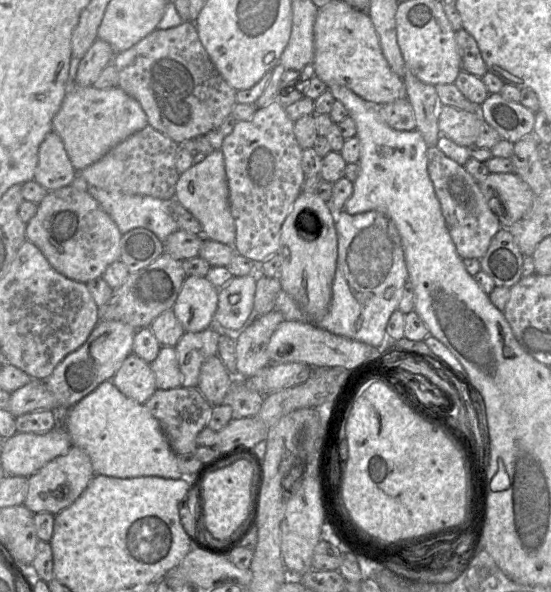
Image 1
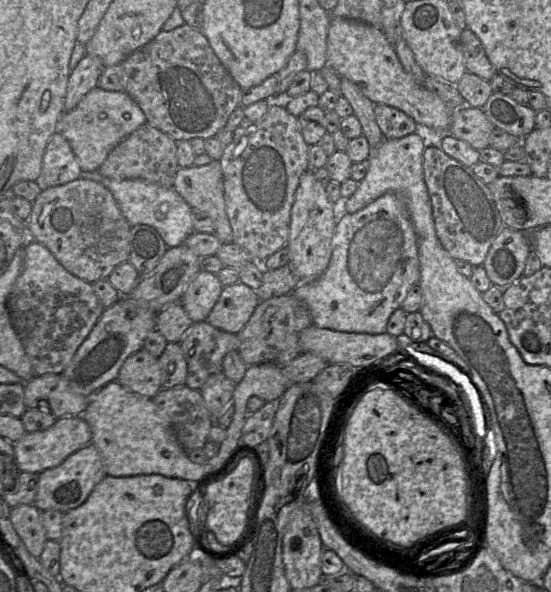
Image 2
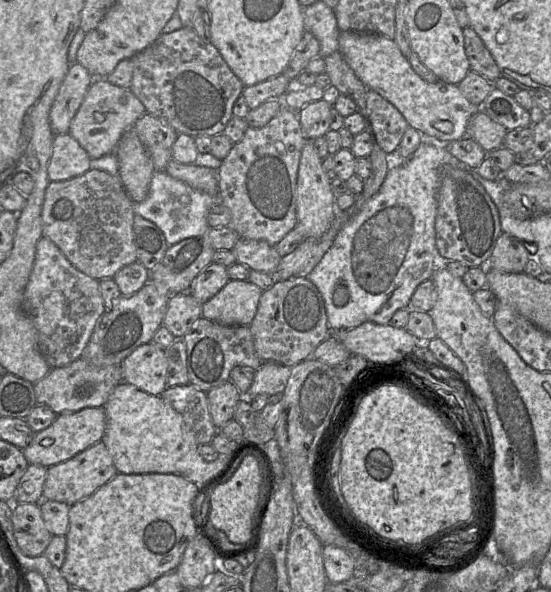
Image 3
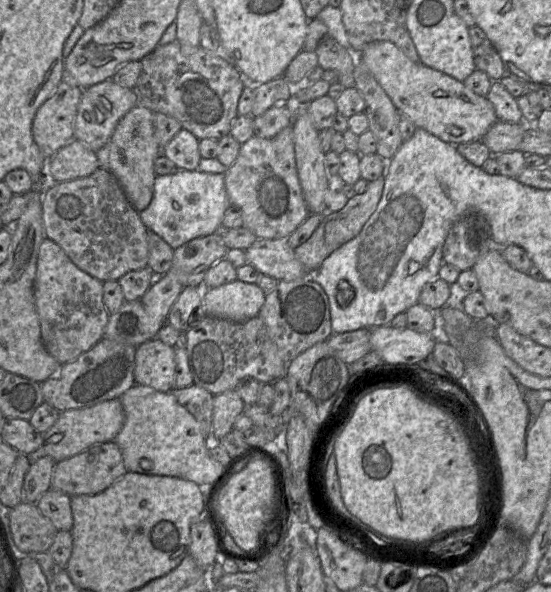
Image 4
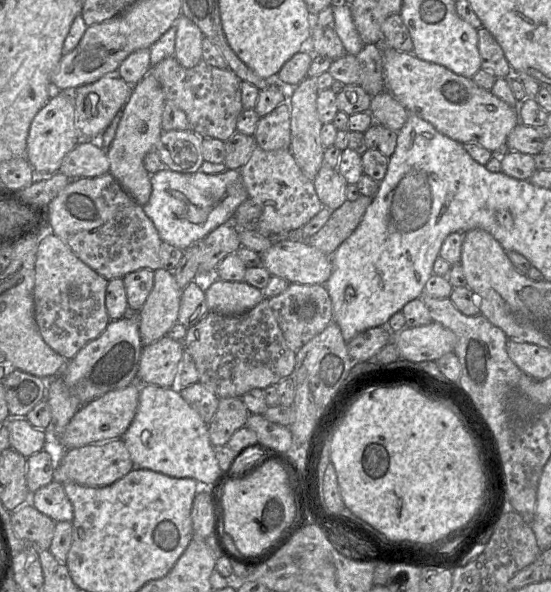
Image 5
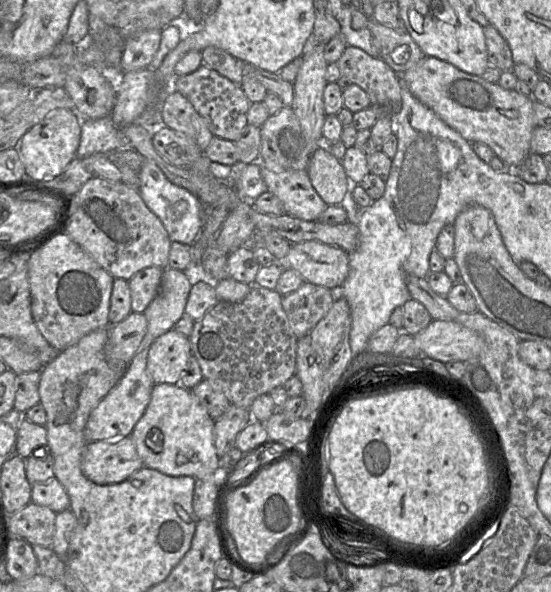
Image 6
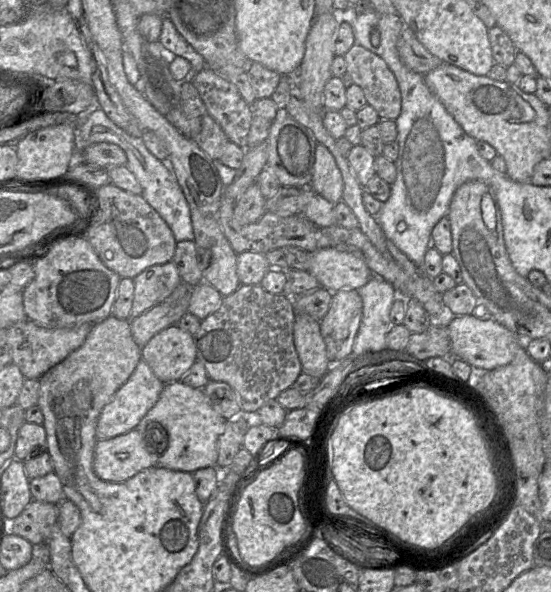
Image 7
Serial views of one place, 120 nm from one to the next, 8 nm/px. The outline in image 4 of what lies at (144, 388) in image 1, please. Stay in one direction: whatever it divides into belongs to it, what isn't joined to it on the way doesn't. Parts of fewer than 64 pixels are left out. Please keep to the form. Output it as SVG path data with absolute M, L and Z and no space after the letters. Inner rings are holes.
M154 338L152 340L149 340L149 341L145 342L145 343L142 343L141 345L139 345L137 347L136 356L135 356L135 369L134 369L134 379L135 379L136 384L149 386L149 387L151 387L151 388L153 388L153 389L155 389L155 390L157 390L159 392L170 392L173 389L180 389L180 388L174 388L174 373L175 373L175 369L176 369L175 347L168 346L167 344L163 343L158 338Z

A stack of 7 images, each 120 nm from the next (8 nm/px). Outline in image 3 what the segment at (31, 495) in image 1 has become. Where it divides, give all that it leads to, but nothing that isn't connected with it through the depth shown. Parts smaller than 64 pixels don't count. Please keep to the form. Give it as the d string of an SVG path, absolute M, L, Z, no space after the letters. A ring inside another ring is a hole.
M100 441L73 458L47 468L43 486L43 499L72 505L93 494L117 474L113 459L105 444Z

